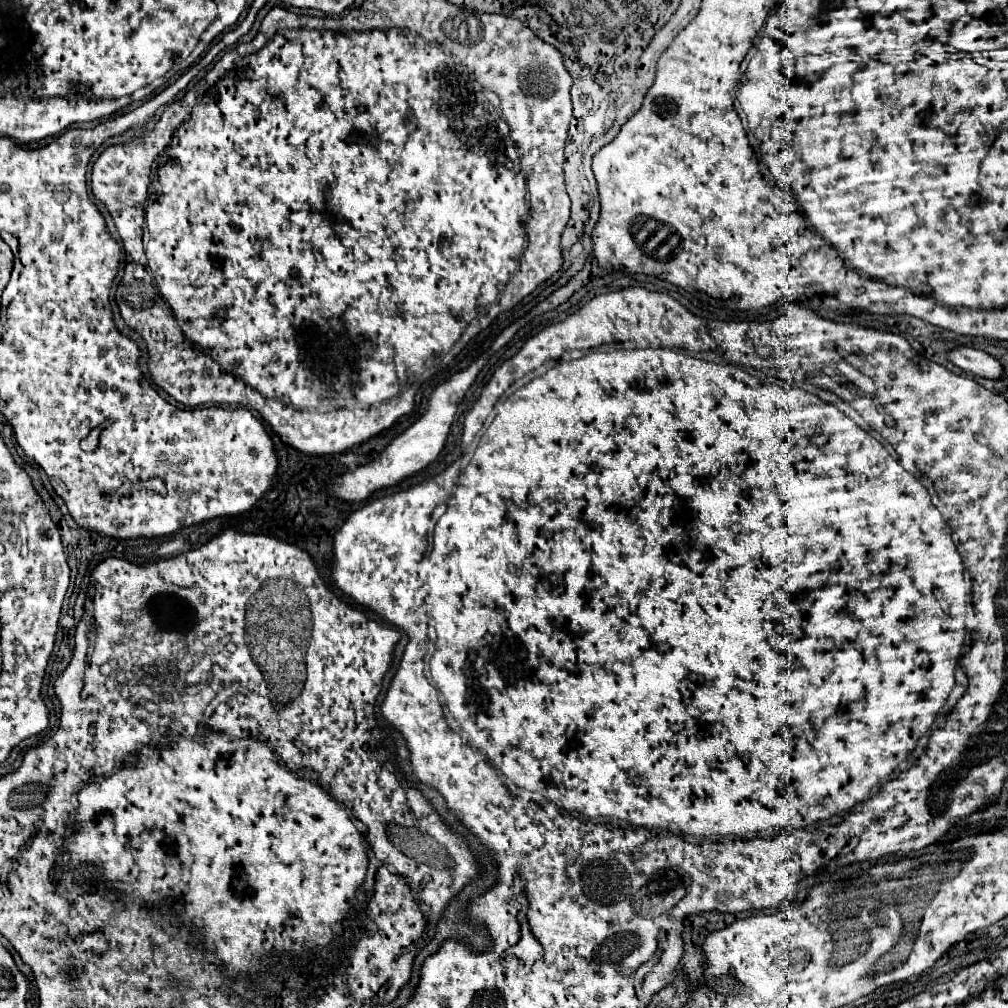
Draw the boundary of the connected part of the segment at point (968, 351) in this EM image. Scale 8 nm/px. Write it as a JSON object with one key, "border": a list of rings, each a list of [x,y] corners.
{"border":[[[955,348],[953,352],[949,352],[949,360],[959,366],[961,370],[981,376],[981,378],[991,378],[997,380],[999,376],[1003,376],[1003,366],[999,364],[997,358],[989,356],[983,350],[975,350],[975,348]]]}

